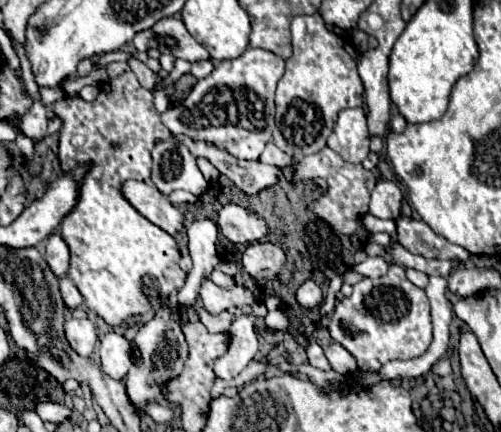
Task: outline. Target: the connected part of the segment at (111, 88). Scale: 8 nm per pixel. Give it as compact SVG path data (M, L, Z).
M131 69L103 83L95 101L87 103L81 97L65 97L53 105L53 113L63 121L57 153L61 171L67 173L83 163L89 165L79 185L77 203L59 225L59 235L71 251L71 267L67 271L67 277L77 285L91 311L95 311L109 325L121 325L133 315L145 315L173 291L179 291L185 285L185 273L179 269L181 255L175 239L147 221L121 193L123 183L129 179L151 179L151 151L155 143L167 141L171 137L171 131L161 123L159 113L153 107L153 93L145 91L139 85Z

